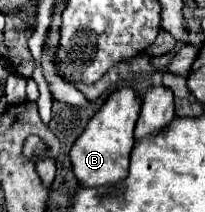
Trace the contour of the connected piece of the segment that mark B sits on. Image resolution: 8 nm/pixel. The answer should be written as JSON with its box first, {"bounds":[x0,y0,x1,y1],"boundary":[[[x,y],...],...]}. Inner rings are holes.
{"bounds":[70,87,142,187],"boundary":[[[130,87],[114,91],[102,109],[88,121],[84,133],[74,141],[70,149],[70,163],[80,187],[104,187],[116,185],[128,175],[128,157],[134,147],[134,123],[138,119],[142,101]]]}

